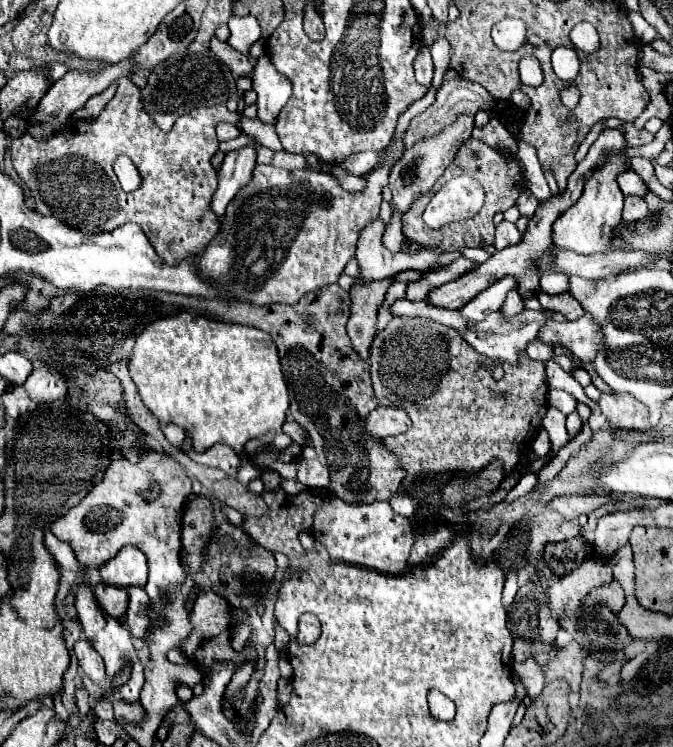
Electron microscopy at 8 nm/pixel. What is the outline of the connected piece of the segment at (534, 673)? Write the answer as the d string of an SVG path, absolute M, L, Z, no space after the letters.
M528 658L520 664L514 664L514 672L520 676L522 684L526 686L530 698L536 698L542 688L544 688L544 672L546 672L546 666L538 664L534 658Z

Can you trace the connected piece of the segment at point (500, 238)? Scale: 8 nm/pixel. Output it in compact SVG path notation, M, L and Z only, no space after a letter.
M502 220L498 226L496 226L496 238L494 238L494 248L496 250L502 250L506 246L512 246L512 244L518 244L520 242L520 234L516 230L516 226L512 222L506 222Z

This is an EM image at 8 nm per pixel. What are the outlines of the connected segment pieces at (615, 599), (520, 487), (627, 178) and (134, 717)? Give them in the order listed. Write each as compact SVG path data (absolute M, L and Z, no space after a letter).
M612 580L604 586L598 586L596 590L592 590L590 598L584 600L586 606L608 606L612 612L620 612L624 606L624 590L618 584L618 580Z
M528 470L528 472L520 478L520 482L508 492L508 496L506 496L504 502L514 502L514 500L526 496L526 494L536 486L536 482L538 482L538 470Z
M626 170L618 176L618 184L624 192L624 196L628 194L636 194L636 196L644 196L648 192L648 188L644 186L644 180L634 172L634 170Z
M116 702L116 718L122 718L126 722L138 722L144 718L144 710L140 702Z

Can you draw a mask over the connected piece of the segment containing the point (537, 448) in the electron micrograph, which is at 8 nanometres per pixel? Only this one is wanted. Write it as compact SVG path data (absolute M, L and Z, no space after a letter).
M539 431L532 439L532 450L536 452L536 456L544 456L550 450L550 438L546 431Z

